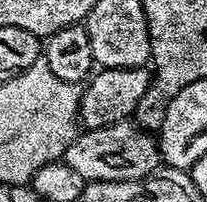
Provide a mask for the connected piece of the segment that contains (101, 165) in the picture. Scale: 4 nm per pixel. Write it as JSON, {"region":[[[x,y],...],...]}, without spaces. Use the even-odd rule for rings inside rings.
{"region":[[[134,121],[105,125],[92,131],[84,130],[74,136],[69,149],[63,151],[62,162],[67,163],[69,169],[81,173],[84,181],[93,183],[144,179],[161,167],[156,136],[150,131],[141,130]]]}

